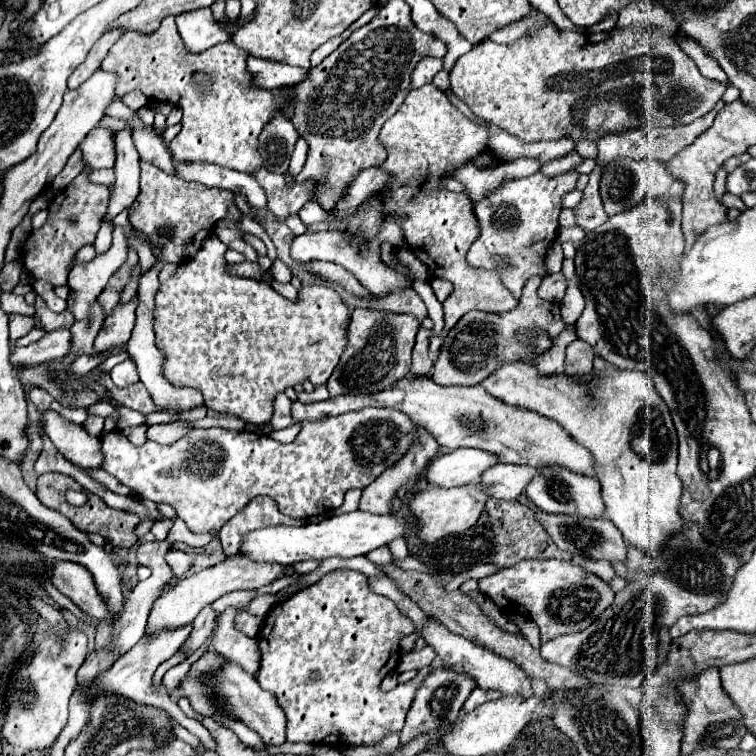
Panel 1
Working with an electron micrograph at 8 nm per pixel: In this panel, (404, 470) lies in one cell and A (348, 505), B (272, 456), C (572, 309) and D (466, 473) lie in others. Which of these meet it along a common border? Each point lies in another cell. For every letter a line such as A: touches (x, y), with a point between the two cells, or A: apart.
A: touches (360, 498)
B: touches (399, 459)
C: apart
D: touches (428, 464)

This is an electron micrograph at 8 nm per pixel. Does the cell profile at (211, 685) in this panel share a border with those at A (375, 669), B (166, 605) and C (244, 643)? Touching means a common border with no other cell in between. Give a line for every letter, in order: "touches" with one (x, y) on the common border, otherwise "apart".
A: touches (276, 703)
B: apart
C: touches (240, 665)

